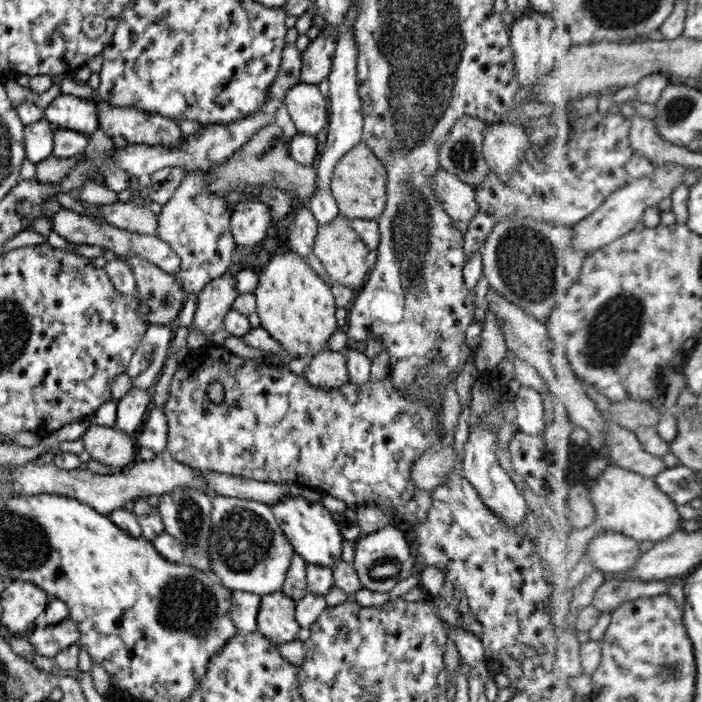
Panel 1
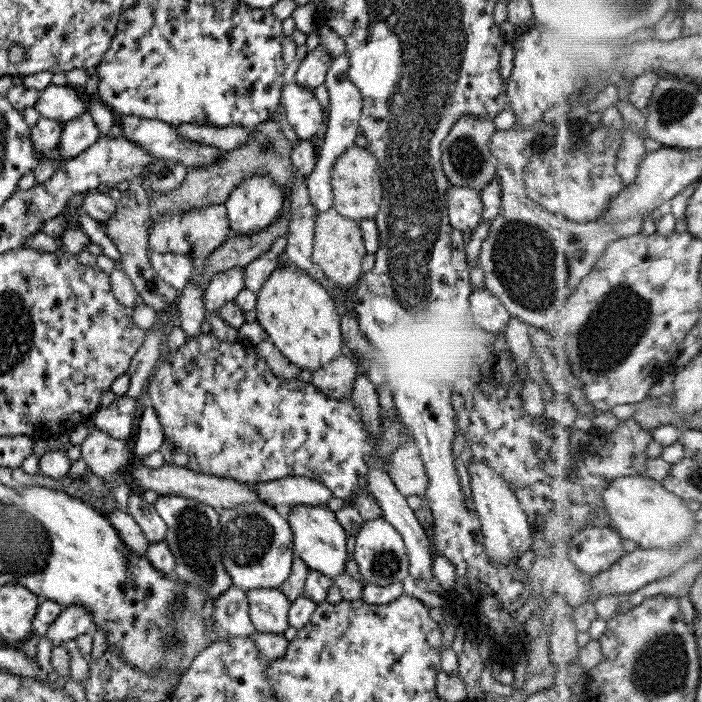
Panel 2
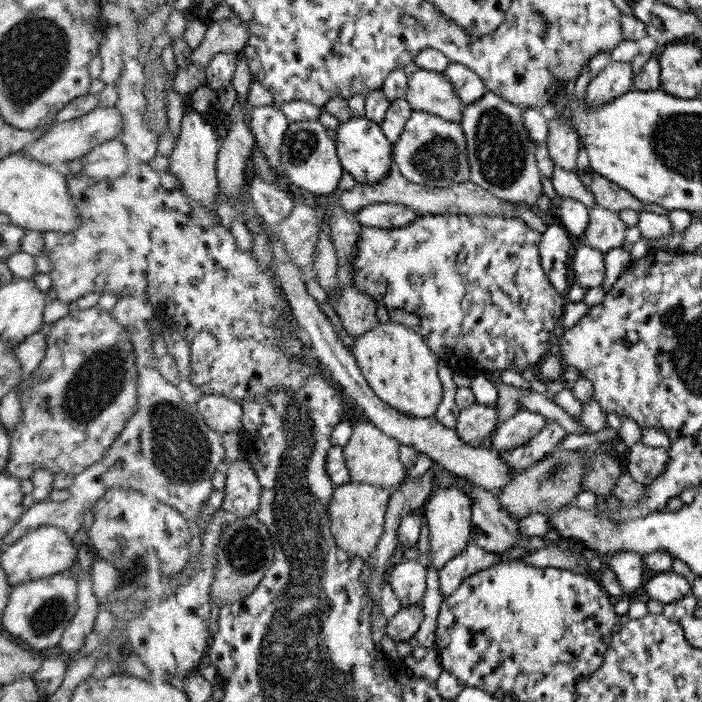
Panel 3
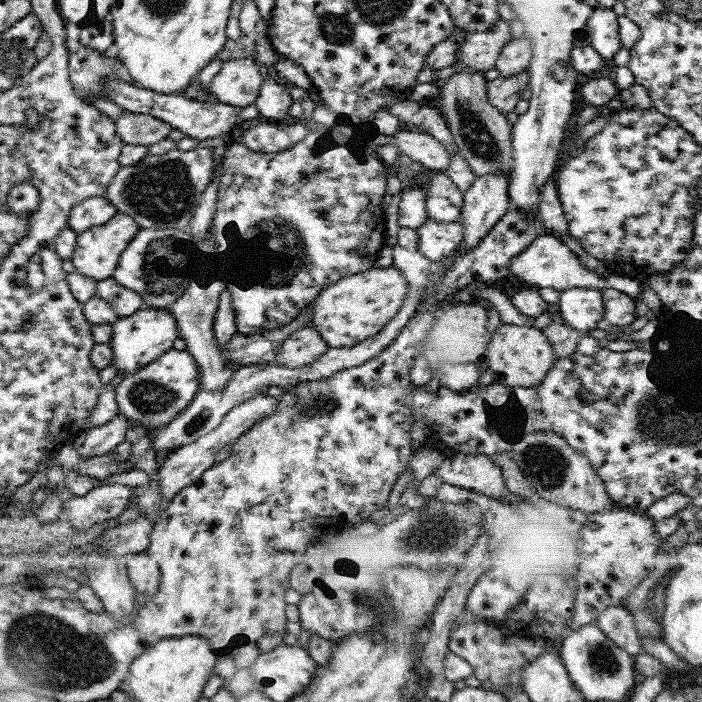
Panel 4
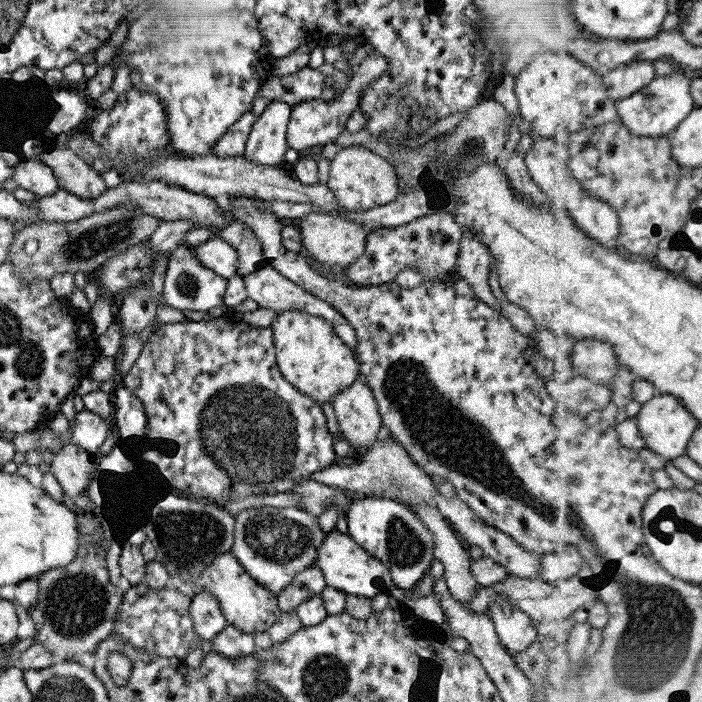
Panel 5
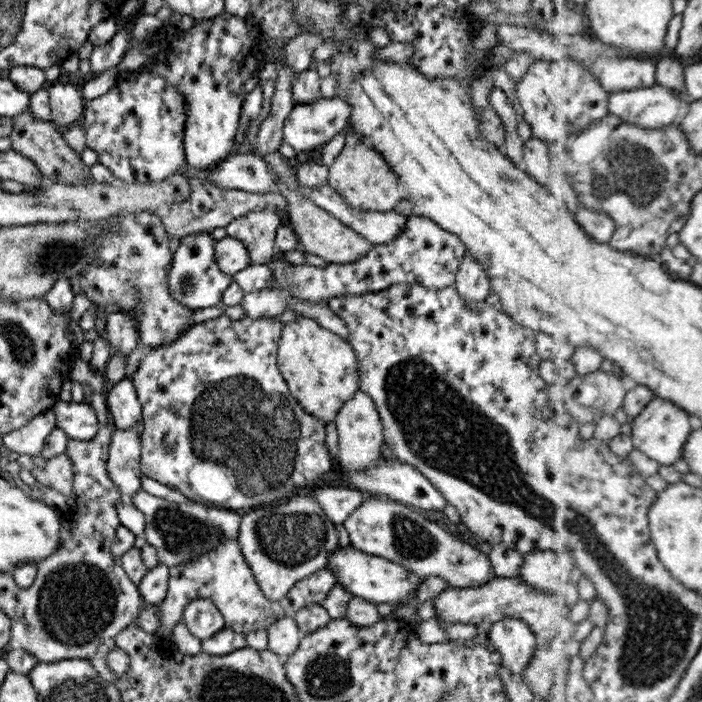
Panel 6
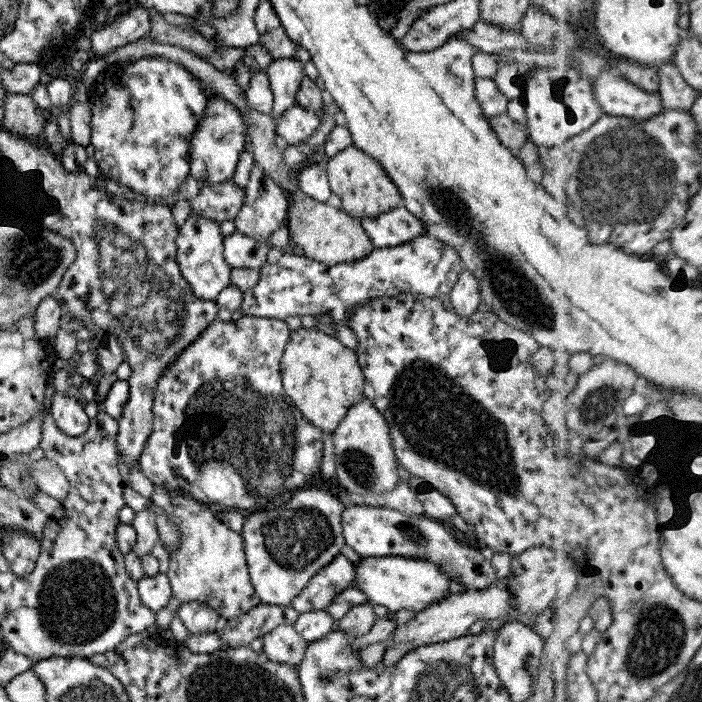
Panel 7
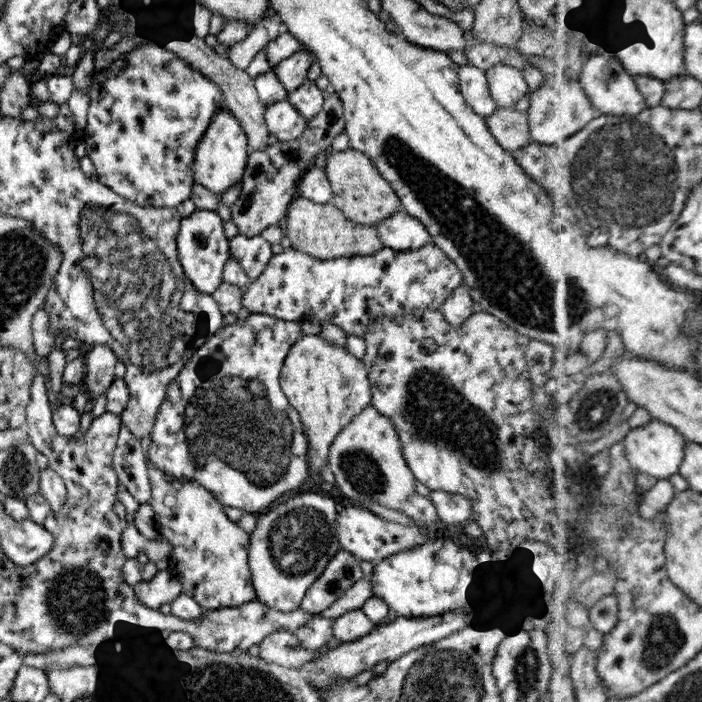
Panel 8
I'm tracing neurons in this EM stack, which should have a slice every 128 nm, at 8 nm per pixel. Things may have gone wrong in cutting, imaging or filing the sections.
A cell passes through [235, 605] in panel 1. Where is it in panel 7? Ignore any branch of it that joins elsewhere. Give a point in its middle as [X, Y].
[199, 619]

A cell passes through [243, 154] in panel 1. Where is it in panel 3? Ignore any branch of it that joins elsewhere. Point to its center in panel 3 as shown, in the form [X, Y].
[546, 487]

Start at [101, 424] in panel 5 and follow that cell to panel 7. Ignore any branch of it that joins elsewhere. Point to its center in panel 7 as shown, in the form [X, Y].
[69, 416]

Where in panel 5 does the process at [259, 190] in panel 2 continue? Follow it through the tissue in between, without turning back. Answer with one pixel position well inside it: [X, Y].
[268, 143]

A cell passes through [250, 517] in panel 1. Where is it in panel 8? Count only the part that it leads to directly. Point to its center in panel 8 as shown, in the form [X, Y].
[292, 545]

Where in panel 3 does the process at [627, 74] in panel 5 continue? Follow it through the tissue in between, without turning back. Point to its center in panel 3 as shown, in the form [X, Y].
[71, 637]

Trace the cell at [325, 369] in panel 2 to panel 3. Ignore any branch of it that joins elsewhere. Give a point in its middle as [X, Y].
[358, 313]

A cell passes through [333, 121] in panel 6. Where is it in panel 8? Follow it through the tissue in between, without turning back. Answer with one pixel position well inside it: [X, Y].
[283, 119]

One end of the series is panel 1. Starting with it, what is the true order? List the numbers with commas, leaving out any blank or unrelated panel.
1, 2, 3, 4, 5, 6, 7, 8

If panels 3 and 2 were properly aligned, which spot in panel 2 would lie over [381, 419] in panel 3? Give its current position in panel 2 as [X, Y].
[324, 282]

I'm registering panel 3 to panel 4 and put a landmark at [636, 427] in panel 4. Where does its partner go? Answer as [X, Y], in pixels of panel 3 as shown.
[289, 639]

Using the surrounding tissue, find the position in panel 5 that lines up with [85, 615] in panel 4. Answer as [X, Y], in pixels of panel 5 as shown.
[615, 617]

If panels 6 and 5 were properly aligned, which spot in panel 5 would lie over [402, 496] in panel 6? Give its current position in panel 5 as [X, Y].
[402, 496]

